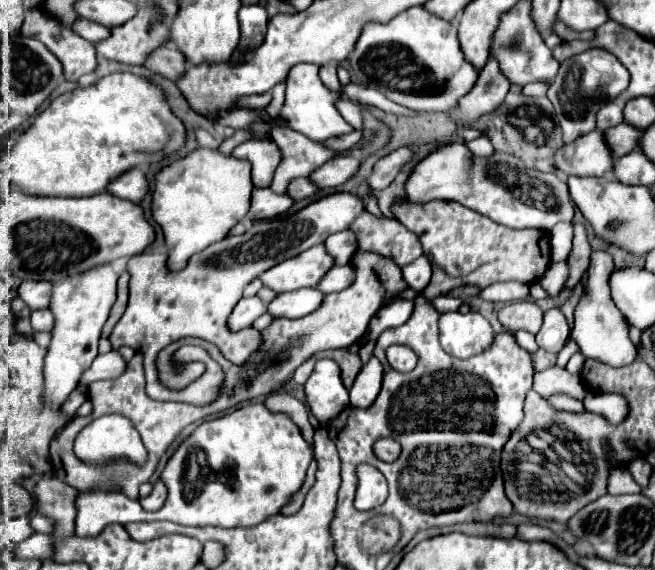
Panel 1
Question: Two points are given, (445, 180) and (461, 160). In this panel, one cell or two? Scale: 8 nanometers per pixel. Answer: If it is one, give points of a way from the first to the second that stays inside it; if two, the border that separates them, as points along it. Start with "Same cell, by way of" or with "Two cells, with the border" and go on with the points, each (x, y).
Same cell, by way of (455, 170)

